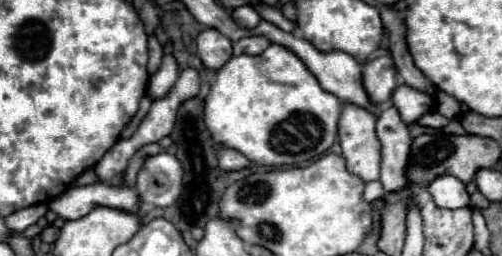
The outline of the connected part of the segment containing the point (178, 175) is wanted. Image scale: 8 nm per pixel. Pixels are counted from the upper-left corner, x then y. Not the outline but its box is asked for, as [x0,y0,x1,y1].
[135,152,183,208]

